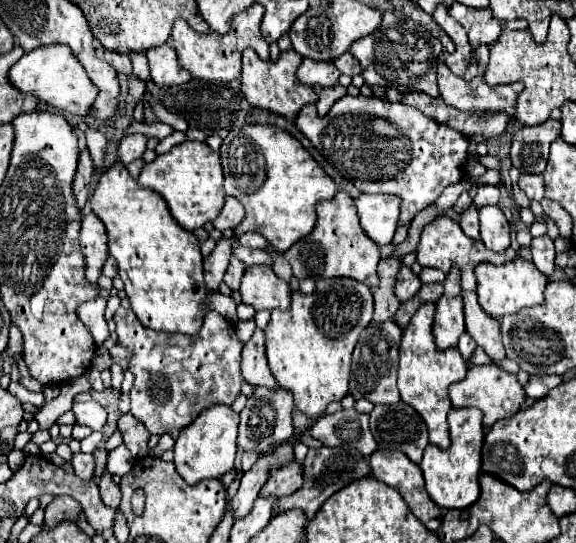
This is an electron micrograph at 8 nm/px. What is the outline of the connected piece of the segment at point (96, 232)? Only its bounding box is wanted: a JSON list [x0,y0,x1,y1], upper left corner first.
[80,213,108,295]

